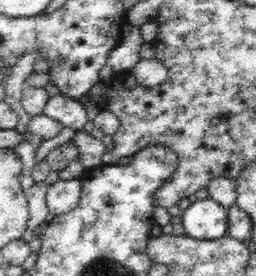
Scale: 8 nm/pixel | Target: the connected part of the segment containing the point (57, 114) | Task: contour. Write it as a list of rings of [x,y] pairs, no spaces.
[[[61,94],[50,97],[43,113],[68,129],[82,130],[84,125],[90,124],[84,105]]]

